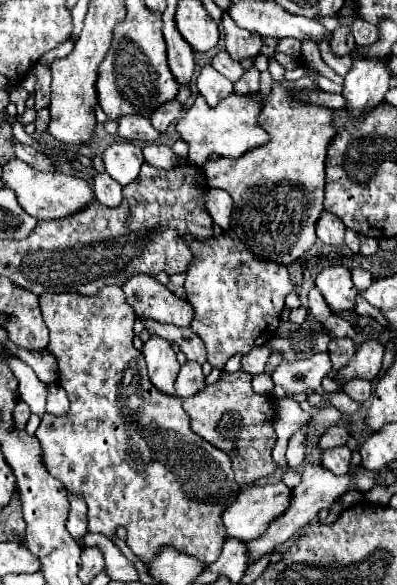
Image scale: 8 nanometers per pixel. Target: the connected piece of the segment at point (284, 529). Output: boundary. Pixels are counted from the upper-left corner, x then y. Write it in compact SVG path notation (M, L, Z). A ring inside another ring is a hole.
M306 464L304 472L302 472L302 484L292 490L292 498L290 498L288 510L282 516L274 518L268 524L268 528L266 528L266 532L262 536L258 536L252 542L248 542L248 566L254 564L256 560L260 560L266 554L272 554L280 544L284 544L288 538L292 538L296 534L296 530L304 528L308 522L312 522L322 508L330 508L332 502L336 502L338 496L342 496L346 490L358 488L362 492L368 492L372 486L376 486L376 484L372 482L372 476L362 470L362 466L356 468L354 476L346 474L346 478L336 478L334 474L328 474L328 470L324 470L320 464L316 464L316 466L314 464Z

